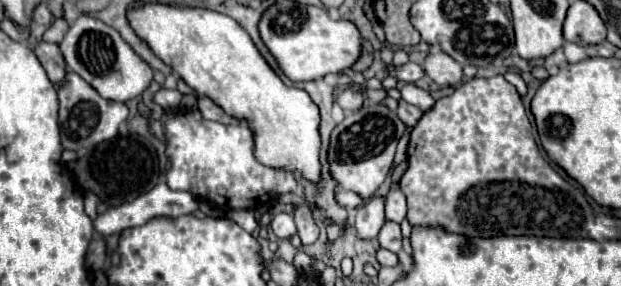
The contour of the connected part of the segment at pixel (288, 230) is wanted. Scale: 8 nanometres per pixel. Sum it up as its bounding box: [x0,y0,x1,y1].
[271,214,297,238]

